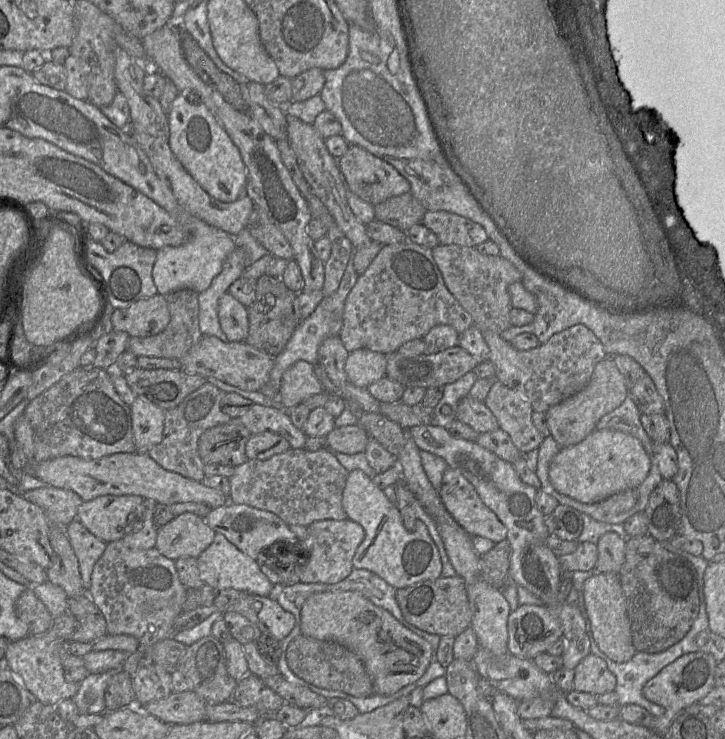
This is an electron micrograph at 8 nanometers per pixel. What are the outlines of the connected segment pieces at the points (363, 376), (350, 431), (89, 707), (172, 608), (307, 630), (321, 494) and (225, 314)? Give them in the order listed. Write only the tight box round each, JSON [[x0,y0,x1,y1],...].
[[345,350,387,387],[325,424,369,455],[74,671,114,714],[88,540,187,660],[301,592,434,696],[229,449,349,526],[218,292,248,342]]

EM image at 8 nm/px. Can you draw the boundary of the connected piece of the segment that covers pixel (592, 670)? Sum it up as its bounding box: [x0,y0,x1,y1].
[573,653,616,696]

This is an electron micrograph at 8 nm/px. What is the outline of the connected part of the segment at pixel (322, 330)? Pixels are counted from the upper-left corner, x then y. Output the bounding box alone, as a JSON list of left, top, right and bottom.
[259,255,359,398]

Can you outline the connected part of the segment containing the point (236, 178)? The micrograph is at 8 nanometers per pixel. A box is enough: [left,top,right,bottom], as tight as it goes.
[167,93,246,202]

